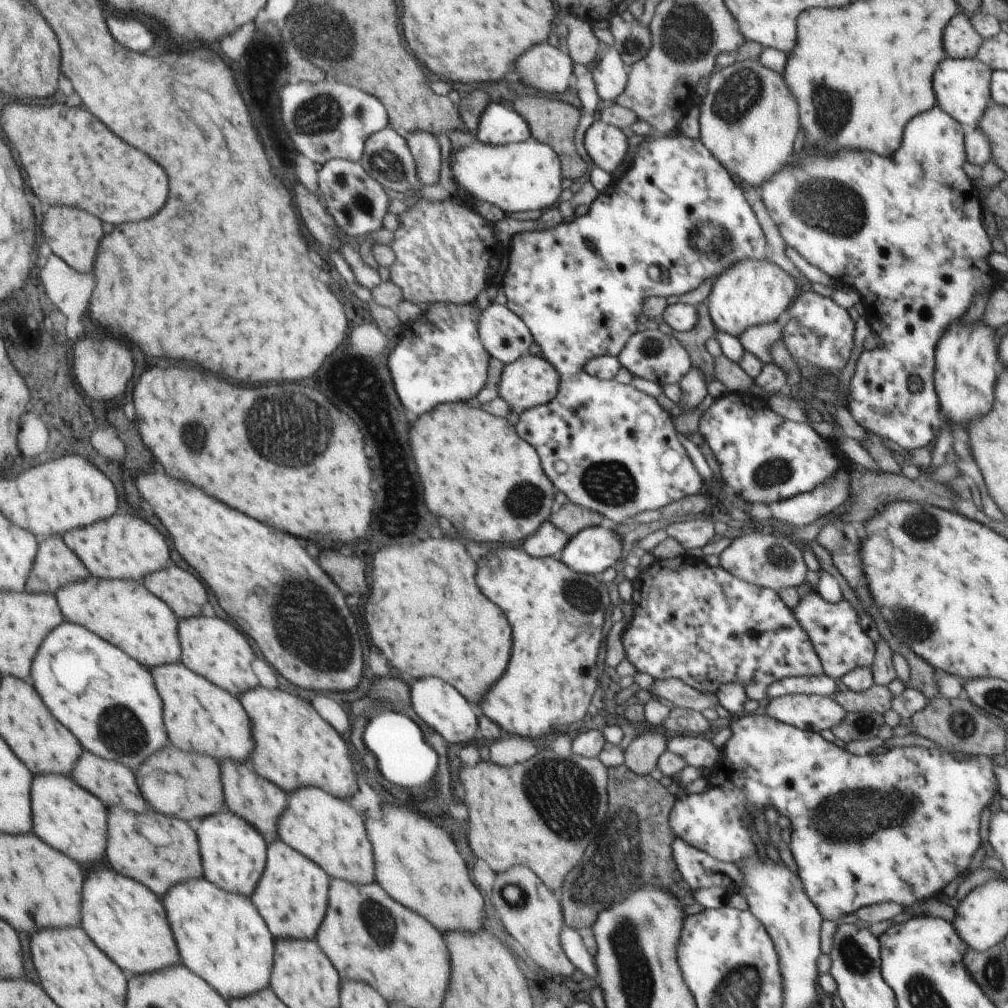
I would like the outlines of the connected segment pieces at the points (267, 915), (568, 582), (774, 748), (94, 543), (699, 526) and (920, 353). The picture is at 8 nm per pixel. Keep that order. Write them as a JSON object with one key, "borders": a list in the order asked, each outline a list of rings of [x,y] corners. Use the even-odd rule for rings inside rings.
{"borders":[[[[279,838],[267,847],[266,866],[250,899],[274,939],[312,941],[327,911],[330,883],[319,865]]],[[[496,544],[496,548],[488,548],[488,552],[480,556],[476,582],[480,584],[480,590],[506,612],[504,616],[512,626],[510,664],[506,674],[484,698],[484,714],[510,734],[530,738],[540,738],[556,728],[580,722],[590,706],[592,694],[601,685],[596,682],[596,662],[604,620],[611,604],[606,584],[600,577],[576,572],[554,557],[532,558],[524,548],[512,548],[512,544]]],[[[744,714],[739,717],[730,716],[726,725],[732,730],[732,736],[723,746],[723,756],[713,766],[708,777],[708,788],[699,794],[689,794],[676,801],[669,816],[669,823],[676,837],[684,839],[694,848],[709,854],[723,863],[734,863],[738,859],[748,855],[757,855],[756,848],[750,839],[750,832],[746,828],[746,822],[752,820],[756,809],[764,810],[767,806],[773,806],[779,814],[790,819],[790,843],[789,848],[794,853],[797,864],[797,874],[801,878],[803,889],[808,898],[816,905],[824,919],[840,922],[852,918],[852,914],[865,906],[874,903],[893,902],[912,906],[916,902],[934,898],[938,892],[945,892],[948,884],[957,876],[963,874],[968,868],[974,852],[981,846],[980,842],[980,814],[984,806],[993,801],[992,790],[997,784],[996,770],[1002,762],[996,762],[996,758],[986,755],[972,755],[973,760],[958,760],[948,752],[942,752],[940,748],[927,748],[915,746],[894,746],[884,754],[855,755],[849,751],[837,747],[834,743],[826,741],[820,733],[808,729],[799,729],[795,726],[780,722],[771,716],[762,714]]],[[[122,512],[90,527],[68,531],[62,536],[68,548],[86,565],[89,574],[99,579],[144,582],[146,576],[169,566],[170,548],[162,534],[148,521]]],[[[677,519],[665,528],[666,534],[675,538],[686,550],[702,548],[714,540],[715,523],[710,519],[680,522]]],[[[937,104],[928,112],[916,116],[912,120],[912,126],[904,128],[902,144],[890,156],[880,156],[874,152],[854,152],[854,150],[838,150],[836,154],[824,152],[824,150],[802,148],[800,157],[796,163],[785,164],[771,179],[765,180],[758,188],[762,204],[766,207],[770,218],[774,220],[776,228],[788,248],[794,248],[808,264],[820,268],[822,272],[830,275],[835,282],[842,282],[849,285],[854,290],[860,291],[862,303],[865,305],[866,318],[872,332],[878,334],[882,347],[876,350],[864,350],[857,359],[854,375],[850,384],[850,394],[846,402],[847,409],[854,417],[854,420],[865,430],[870,429],[878,433],[883,439],[896,442],[904,450],[914,450],[914,448],[929,447],[930,441],[935,439],[943,425],[943,414],[941,413],[940,401],[935,389],[935,350],[937,340],[943,332],[956,320],[962,318],[969,308],[972,297],[978,291],[988,289],[990,295],[994,289],[998,288],[997,274],[993,272],[988,262],[988,254],[992,250],[992,243],[988,241],[984,230],[983,208],[980,202],[980,192],[975,189],[972,180],[964,172],[964,162],[966,162],[964,143],[966,133],[962,125],[944,112]],[[916,375],[922,379],[922,390],[917,394],[912,394],[908,390],[908,378]]]]}

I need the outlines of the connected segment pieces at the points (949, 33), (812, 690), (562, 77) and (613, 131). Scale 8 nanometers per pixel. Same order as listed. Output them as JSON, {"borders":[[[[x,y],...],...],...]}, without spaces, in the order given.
{"borders":[[[[956,13],[943,30],[943,47],[947,56],[953,59],[976,57],[983,42],[967,13]]],[[[822,673],[817,677],[790,677],[773,682],[767,688],[769,699],[793,694],[809,694],[830,697],[836,690],[836,682]]],[[[544,42],[520,58],[516,74],[522,78],[522,85],[532,86],[546,94],[560,94],[570,86],[573,63],[568,53]]],[[[595,120],[584,134],[583,144],[592,162],[612,174],[627,154],[630,146],[622,129]]]]}

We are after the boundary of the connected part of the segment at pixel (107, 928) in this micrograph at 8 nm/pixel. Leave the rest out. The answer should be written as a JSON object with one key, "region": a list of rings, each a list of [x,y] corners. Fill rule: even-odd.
{"region":[[[106,863],[90,866],[88,870],[90,874],[85,872],[81,905],[82,929],[92,940],[96,940],[96,945],[123,969],[124,974],[152,974],[156,970],[182,964],[160,898],[151,889],[124,878]]]}

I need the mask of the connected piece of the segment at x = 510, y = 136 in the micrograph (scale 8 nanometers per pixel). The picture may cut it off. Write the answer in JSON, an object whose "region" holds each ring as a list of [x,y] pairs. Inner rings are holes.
{"region":[[[490,102],[481,114],[479,123],[473,127],[476,139],[491,145],[505,145],[519,143],[531,137],[528,123],[513,108],[505,108],[502,104]]]}

